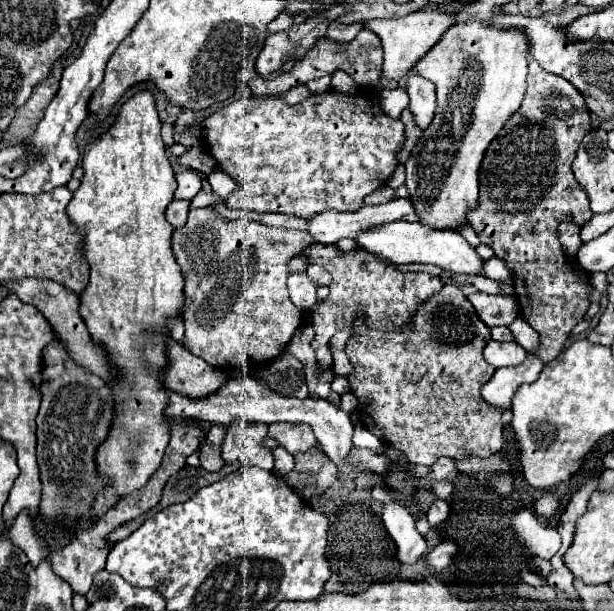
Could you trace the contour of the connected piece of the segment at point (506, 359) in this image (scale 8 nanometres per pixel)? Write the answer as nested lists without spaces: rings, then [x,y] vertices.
[[[489,341],[485,345],[485,361],[493,367],[509,367],[509,365],[521,365],[527,357],[527,351],[517,343],[499,343]]]

